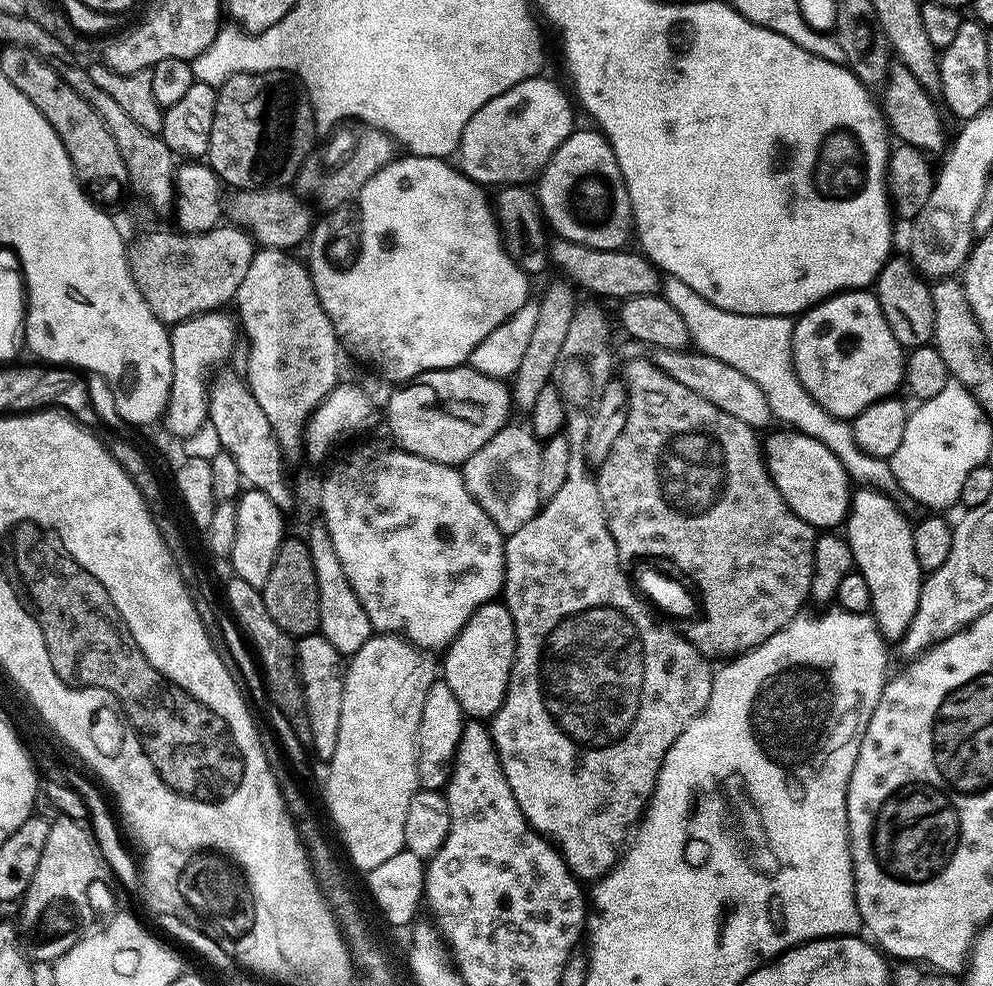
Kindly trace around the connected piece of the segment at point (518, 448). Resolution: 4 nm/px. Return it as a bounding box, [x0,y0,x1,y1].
[462,427,542,534]

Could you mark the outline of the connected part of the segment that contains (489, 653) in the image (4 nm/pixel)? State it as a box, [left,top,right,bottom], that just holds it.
[442,602,516,722]

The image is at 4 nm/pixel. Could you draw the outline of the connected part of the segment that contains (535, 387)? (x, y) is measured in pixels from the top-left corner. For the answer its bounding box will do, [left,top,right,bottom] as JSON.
[510,278,578,413]

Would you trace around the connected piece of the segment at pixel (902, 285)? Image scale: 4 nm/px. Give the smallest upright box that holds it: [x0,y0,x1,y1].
[874,254,934,350]

